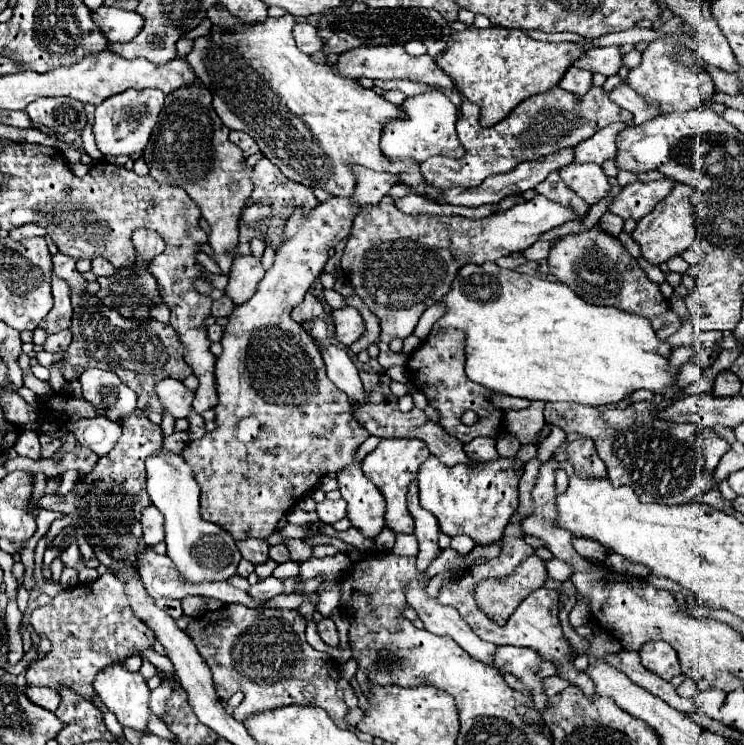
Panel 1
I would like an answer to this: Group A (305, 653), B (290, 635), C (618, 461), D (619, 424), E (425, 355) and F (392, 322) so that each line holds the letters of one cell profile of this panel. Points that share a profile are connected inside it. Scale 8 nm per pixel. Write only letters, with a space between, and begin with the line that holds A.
A B
C D
E
F

